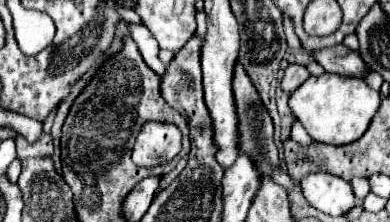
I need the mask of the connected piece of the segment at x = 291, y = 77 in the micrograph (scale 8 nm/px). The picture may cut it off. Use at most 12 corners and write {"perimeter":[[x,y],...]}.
{"perimeter":[[288,65],[282,89],[292,93],[308,79],[304,65]]}

